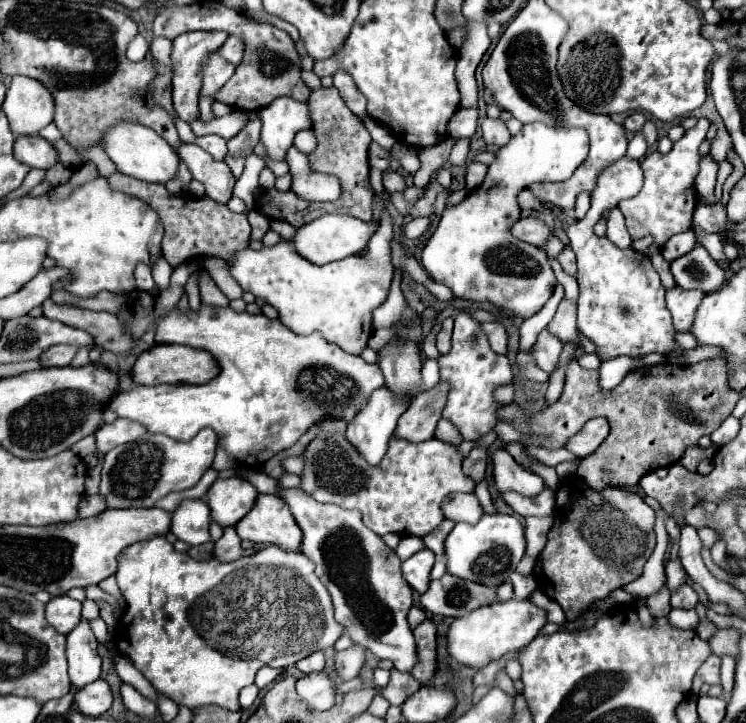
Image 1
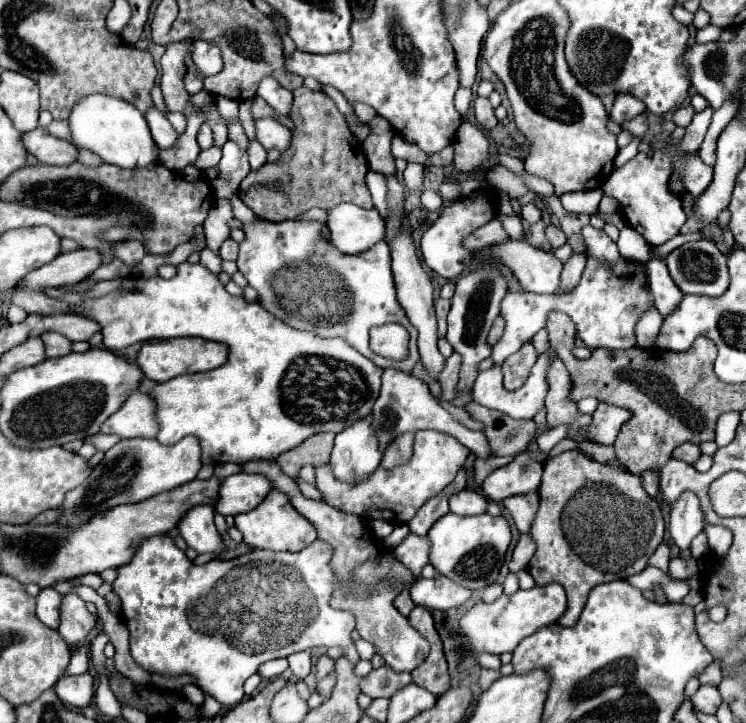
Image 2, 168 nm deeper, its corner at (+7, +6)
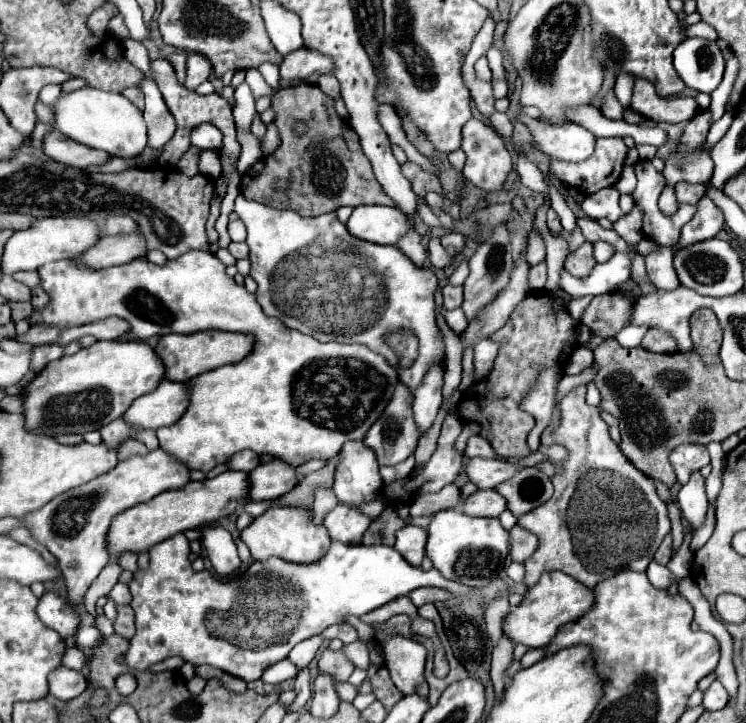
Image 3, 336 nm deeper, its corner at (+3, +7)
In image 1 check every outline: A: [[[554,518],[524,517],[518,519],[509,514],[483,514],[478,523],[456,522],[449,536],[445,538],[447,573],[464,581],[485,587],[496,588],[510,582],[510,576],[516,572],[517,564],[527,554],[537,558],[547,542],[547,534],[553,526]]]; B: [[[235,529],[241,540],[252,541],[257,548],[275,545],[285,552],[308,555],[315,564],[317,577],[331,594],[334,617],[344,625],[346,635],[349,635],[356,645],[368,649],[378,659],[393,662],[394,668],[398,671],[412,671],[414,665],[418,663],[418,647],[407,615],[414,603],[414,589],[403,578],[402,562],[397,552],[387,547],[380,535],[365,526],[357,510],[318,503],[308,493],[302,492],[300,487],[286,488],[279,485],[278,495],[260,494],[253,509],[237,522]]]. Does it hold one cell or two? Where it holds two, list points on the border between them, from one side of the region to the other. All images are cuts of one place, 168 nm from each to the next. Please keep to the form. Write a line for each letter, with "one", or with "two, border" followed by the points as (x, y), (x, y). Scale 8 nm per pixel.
A: two, border (522, 520), (524, 537), (526, 553)
B: two, border (277, 496), (288, 507), (296, 524), (302, 531), (300, 551)

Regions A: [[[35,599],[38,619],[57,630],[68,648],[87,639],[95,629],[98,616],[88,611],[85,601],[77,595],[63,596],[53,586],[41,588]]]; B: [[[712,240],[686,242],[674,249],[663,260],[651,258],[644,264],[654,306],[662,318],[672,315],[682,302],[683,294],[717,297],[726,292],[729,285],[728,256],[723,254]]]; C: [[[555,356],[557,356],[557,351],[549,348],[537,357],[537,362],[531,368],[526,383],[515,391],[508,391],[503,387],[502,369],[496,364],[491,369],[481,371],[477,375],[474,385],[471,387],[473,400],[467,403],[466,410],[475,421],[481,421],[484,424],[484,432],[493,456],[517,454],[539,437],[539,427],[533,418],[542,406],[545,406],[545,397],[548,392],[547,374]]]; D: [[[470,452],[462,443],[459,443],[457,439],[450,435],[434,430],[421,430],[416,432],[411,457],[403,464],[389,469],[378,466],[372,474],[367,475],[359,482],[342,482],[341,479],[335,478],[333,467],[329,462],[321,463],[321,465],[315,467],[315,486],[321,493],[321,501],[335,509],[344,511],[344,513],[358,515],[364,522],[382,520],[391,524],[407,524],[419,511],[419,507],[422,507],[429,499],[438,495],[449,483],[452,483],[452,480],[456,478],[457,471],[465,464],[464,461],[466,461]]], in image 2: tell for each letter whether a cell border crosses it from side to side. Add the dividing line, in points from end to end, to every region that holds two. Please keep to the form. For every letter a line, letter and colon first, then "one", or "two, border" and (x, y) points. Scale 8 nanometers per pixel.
A: two, border (63, 596), (59, 607), (57, 630)
B: two, border (664, 260), (669, 276), (682, 294)
C: two, border (472, 400), (489, 408), (503, 411), (511, 416), (532, 418)
D: one

